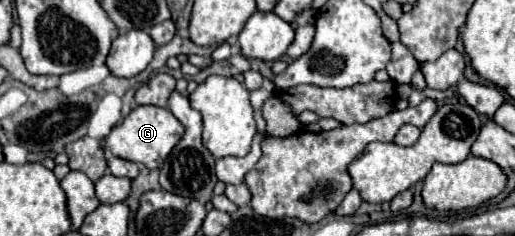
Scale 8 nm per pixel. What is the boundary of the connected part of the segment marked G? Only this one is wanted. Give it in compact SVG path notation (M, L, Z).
M141 105L141 107L135 107L119 125L111 129L111 133L103 141L103 149L115 157L155 169L155 167L161 167L161 163L167 159L167 155L171 153L171 149L175 147L181 135L183 135L183 125L179 125L177 117L169 109Z

